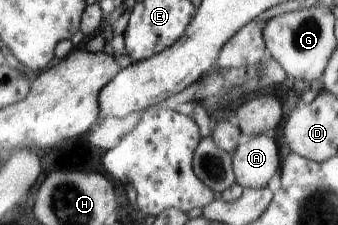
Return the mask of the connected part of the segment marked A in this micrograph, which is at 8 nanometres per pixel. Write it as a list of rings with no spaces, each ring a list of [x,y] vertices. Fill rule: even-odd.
[[[266,135],[244,138],[232,153],[232,165],[236,183],[243,188],[265,189],[267,182],[277,174],[279,148],[276,140]]]

